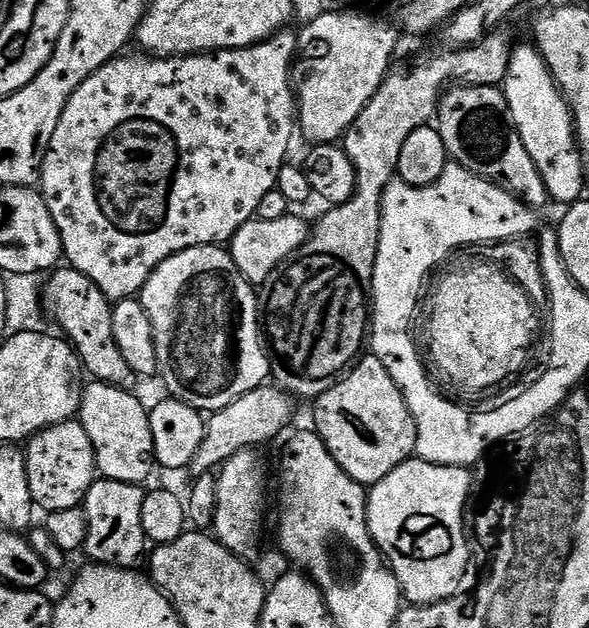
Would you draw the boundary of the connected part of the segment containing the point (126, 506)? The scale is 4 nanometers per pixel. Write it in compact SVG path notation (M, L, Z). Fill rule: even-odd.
M105 479L95 480L84 502L88 519L84 553L90 556L89 560L93 564L111 565L117 569L134 569L142 557L142 552L144 557L148 549L142 518L146 494L147 490L141 485Z

